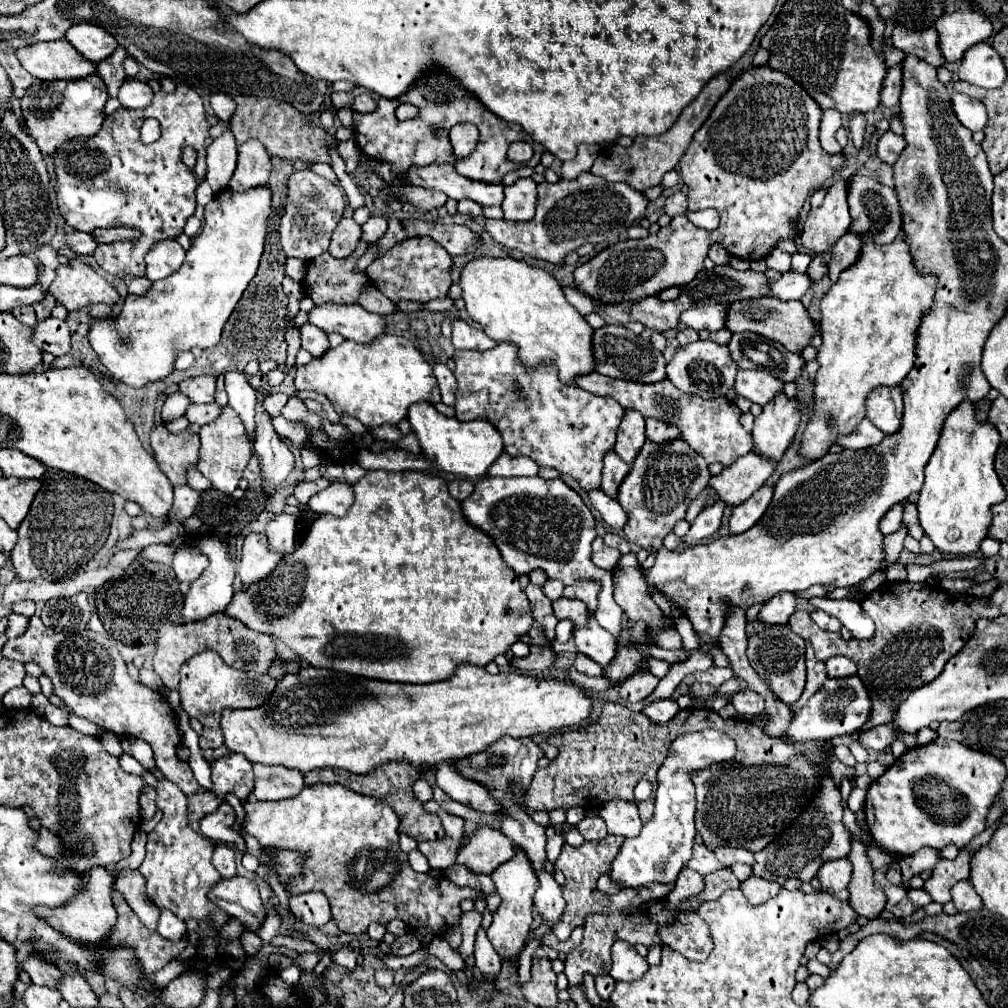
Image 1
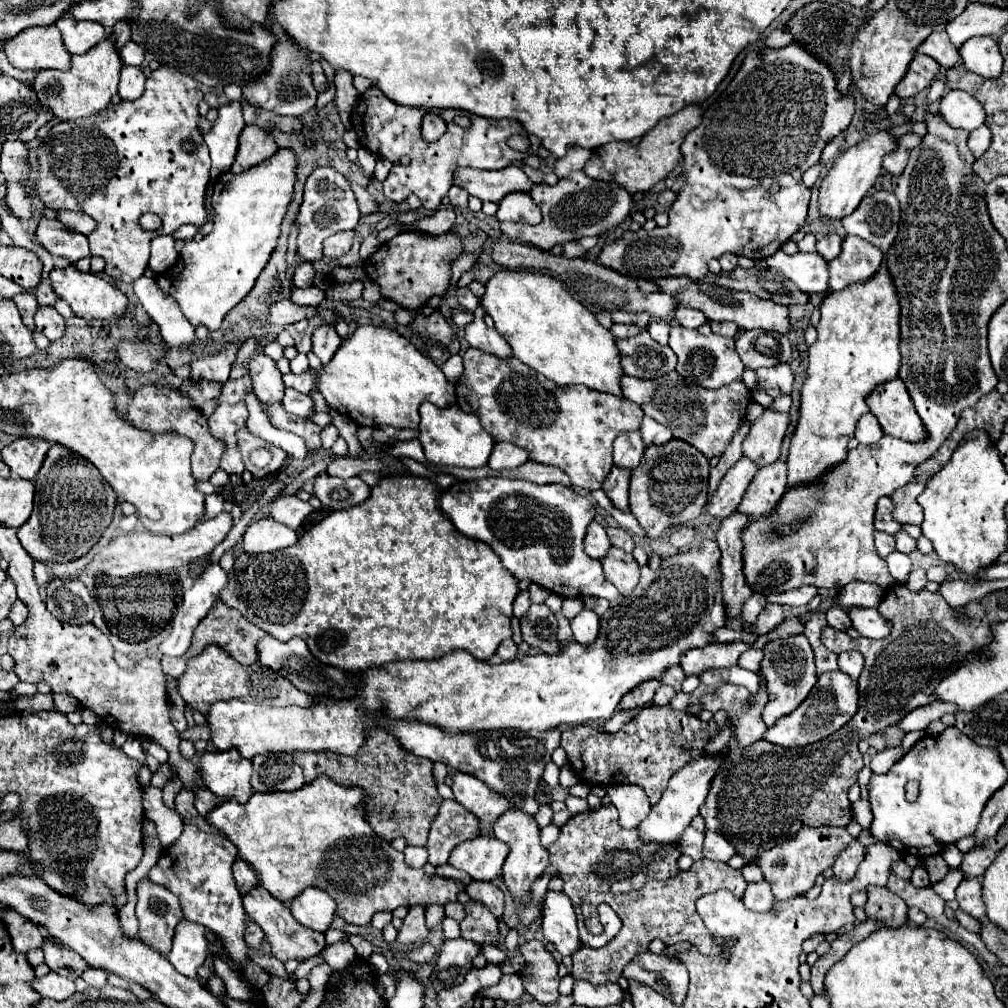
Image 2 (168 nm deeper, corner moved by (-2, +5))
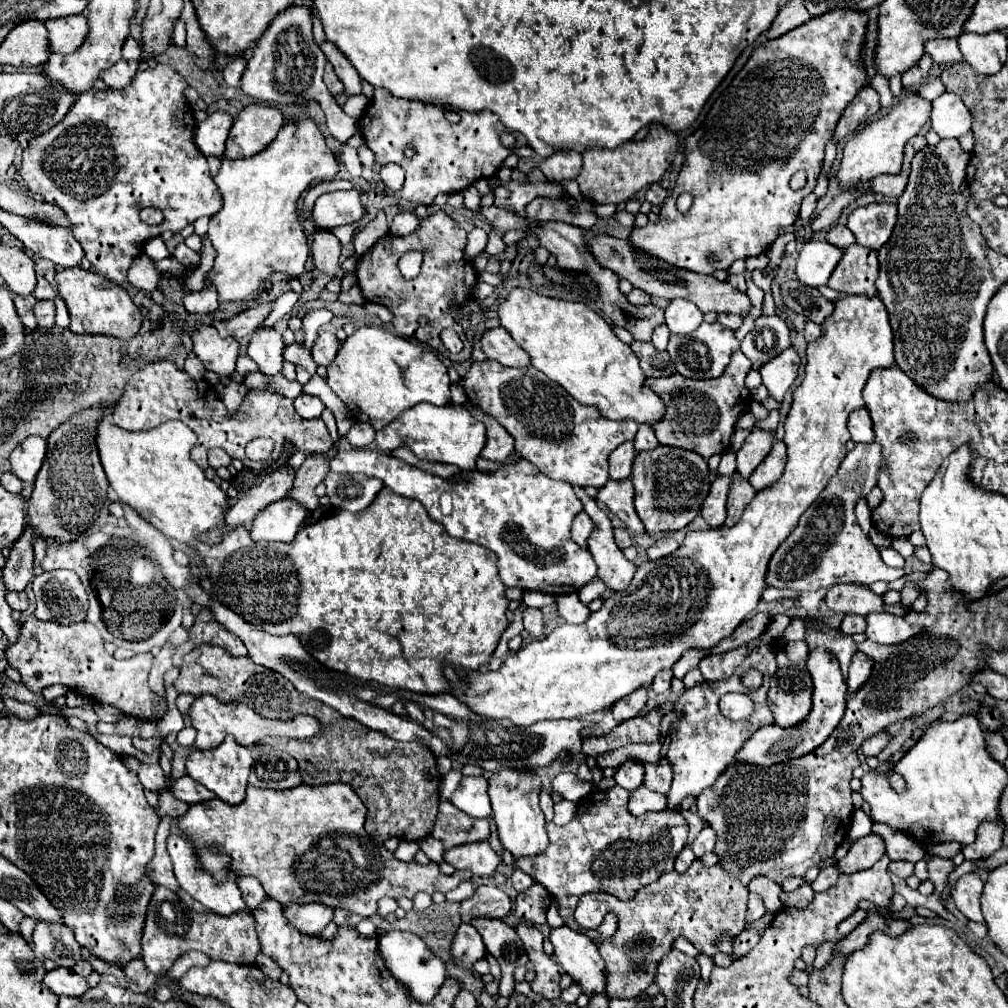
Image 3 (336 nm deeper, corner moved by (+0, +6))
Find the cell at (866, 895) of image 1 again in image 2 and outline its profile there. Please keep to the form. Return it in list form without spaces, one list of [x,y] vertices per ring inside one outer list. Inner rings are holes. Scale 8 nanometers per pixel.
[[[867,888],[867,904],[865,904],[865,912],[869,918],[879,918],[883,922],[887,922],[889,928],[897,928],[905,924],[905,916],[907,916],[907,904],[893,894],[889,888]]]

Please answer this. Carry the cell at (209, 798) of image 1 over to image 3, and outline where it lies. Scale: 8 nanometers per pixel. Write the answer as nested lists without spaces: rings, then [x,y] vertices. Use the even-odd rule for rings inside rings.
[[[165,791],[165,793],[161,793],[159,795],[159,805],[157,805],[157,815],[159,817],[171,817],[171,819],[179,819],[181,815],[185,815],[187,813],[187,809],[189,809],[189,805],[187,803],[183,803],[183,801],[179,801],[179,799],[175,799],[173,795],[171,795],[171,791]]]

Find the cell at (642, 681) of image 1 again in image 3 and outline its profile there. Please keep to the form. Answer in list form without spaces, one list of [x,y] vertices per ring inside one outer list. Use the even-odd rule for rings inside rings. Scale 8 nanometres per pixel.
[[[637,689],[631,695],[619,699],[619,703],[615,703],[615,707],[611,707],[611,713],[615,717],[617,723],[623,723],[627,719],[633,719],[641,713],[641,709],[647,703],[647,691],[645,689]]]

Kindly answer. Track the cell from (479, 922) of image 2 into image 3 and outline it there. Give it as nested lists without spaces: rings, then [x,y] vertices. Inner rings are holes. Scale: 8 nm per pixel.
[[[473,919],[471,921],[477,931],[481,933],[487,951],[499,961],[501,965],[501,981],[499,981],[499,993],[501,997],[509,997],[515,987],[515,965],[527,963],[527,951],[523,947],[523,941],[513,931],[511,925],[499,919]]]

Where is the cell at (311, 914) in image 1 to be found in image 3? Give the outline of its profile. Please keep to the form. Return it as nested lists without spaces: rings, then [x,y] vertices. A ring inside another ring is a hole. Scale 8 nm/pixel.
[[[321,903],[285,907],[287,921],[303,935],[317,935],[333,921],[333,909]]]

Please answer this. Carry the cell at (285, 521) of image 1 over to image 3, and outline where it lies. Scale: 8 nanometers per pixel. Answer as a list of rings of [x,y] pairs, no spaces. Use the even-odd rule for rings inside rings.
[[[337,445],[331,447],[331,451],[325,453],[313,453],[309,459],[305,459],[305,463],[297,469],[295,475],[295,487],[291,489],[289,497],[299,501],[305,509],[315,509],[319,505],[319,497],[315,495],[315,487],[317,483],[321,483],[325,479],[327,471],[327,459],[333,459],[337,455]]]

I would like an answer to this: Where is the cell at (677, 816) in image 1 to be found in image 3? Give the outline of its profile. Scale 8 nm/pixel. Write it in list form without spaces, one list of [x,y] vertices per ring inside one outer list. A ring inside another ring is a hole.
[[[773,639],[771,643],[761,643],[759,647],[751,649],[749,655],[745,657],[745,661],[739,665],[741,673],[755,667],[759,671],[763,671],[765,681],[759,689],[751,691],[747,687],[743,687],[741,683],[741,673],[733,673],[729,679],[723,681],[705,681],[701,685],[695,685],[691,689],[687,689],[675,703],[673,703],[673,711],[683,711],[683,717],[679,717],[679,721],[675,721],[671,725],[671,741],[667,745],[667,759],[673,767],[673,785],[667,793],[669,797],[669,809],[677,809],[681,805],[681,801],[687,795],[697,797],[705,787],[711,787],[715,783],[715,779],[735,761],[735,753],[737,749],[763,725],[771,725],[773,723],[773,715],[767,707],[767,691],[769,691],[769,679],[771,675],[777,671],[777,661],[775,661],[775,651],[777,651],[777,639]],[[725,693],[745,693],[753,699],[753,715],[743,719],[743,721],[731,721],[727,717],[721,715],[719,711],[719,699]]]

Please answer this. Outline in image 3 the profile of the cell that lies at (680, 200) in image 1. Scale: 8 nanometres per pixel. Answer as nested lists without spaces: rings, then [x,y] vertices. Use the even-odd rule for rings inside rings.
[[[659,183],[651,185],[651,187],[647,189],[647,193],[645,193],[645,199],[647,199],[649,203],[653,203],[653,205],[663,205],[665,197],[667,197],[667,191],[665,191]]]

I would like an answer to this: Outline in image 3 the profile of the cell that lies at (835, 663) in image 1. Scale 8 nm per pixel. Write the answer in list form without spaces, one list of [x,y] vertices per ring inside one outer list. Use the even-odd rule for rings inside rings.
[[[861,651],[853,657],[851,667],[849,667],[849,679],[847,679],[847,687],[851,693],[859,691],[859,687],[863,687],[863,683],[871,677],[871,659],[867,655],[863,655]]]

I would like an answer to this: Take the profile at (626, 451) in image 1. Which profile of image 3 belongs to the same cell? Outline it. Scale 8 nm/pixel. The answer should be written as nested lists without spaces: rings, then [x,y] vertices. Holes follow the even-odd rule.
[[[625,441],[609,455],[609,479],[623,481],[631,477],[631,465],[635,459],[635,449],[631,441]]]

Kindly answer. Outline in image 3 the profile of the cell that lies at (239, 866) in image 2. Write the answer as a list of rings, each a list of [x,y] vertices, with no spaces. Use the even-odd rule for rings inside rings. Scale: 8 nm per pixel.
[[[239,877],[239,879],[237,879],[237,885],[239,885],[239,889],[241,889],[243,901],[247,903],[247,907],[249,907],[251,911],[257,909],[257,907],[263,903],[263,899],[267,897],[265,891],[263,891],[263,887],[261,887],[261,883],[259,883],[255,877]]]

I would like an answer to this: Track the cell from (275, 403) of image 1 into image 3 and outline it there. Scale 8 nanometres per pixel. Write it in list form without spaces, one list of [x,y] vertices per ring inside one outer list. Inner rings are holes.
[[[303,393],[303,395],[299,395],[295,399],[295,411],[303,419],[315,419],[315,417],[319,417],[323,413],[323,409],[325,409],[325,405],[323,405],[323,401],[319,397]]]

